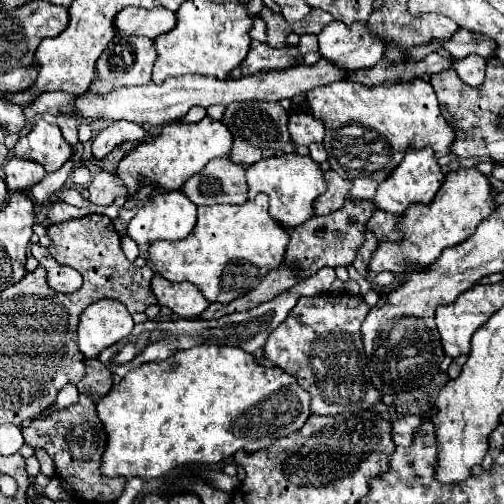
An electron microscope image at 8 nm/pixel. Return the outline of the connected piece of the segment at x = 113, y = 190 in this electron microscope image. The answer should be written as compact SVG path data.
M116 168L96 172L94 180L88 184L88 190L90 190L90 202L102 206L110 206L116 198L128 194L128 186L122 182Z

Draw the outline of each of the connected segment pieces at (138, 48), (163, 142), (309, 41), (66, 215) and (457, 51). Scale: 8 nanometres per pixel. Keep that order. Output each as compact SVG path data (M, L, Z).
M116 34L108 50L98 58L96 62L96 78L92 80L88 92L112 92L114 88L122 86L140 86L148 84L152 76L152 66L156 60L156 50L154 50L154 40L144 38L144 36L120 36Z
M204 116L198 122L174 120L162 128L160 136L154 142L142 142L128 156L124 156L120 160L120 174L124 176L124 180L136 180L136 176L146 174L162 188L178 190L190 176L204 170L204 164L208 164L212 158L228 156L230 148L232 134L220 120L214 120L210 116Z
M302 36L300 38L300 44L298 44L298 48L300 48L300 52L302 52L302 56L304 54L308 54L308 52L318 52L318 42L316 36Z
M54 196L52 208L48 210L48 220L50 220L50 224L56 224L56 222L74 220L74 218L80 218L80 216L86 216L86 214L90 214L88 208L76 208L76 206L70 206L70 204L66 204L62 198Z
M458 30L452 40L448 40L448 44L444 44L444 48L452 54L452 58L464 58L468 54L478 54L488 58L492 54L492 40L488 40L486 36L468 32L468 30Z

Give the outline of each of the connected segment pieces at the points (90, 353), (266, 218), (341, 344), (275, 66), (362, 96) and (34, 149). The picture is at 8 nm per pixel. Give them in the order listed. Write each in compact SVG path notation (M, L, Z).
M108 298L94 302L80 316L78 348L86 358L94 358L104 348L126 338L132 328L132 316L122 302Z
M260 193L252 201L244 204L216 204L216 206L198 206L197 222L192 230L192 236L178 240L178 242L166 242L160 240L148 248L148 260L156 274L164 276L170 282L192 282L198 286L198 290L204 294L210 302L228 304L238 296L244 296L260 280L274 268L278 268L284 262L284 250L290 240L290 234L280 226L278 220L274 220L268 212L269 197Z
M348 294L300 298L284 324L268 338L264 358L292 374L310 394L310 414L344 414L348 410L372 408L372 404L380 400L380 392L370 380L360 338L360 326L368 310L364 300Z
M252 40L250 52L244 58L244 62L232 72L232 78L244 78L254 76L258 72L270 72L270 70L284 70L290 64L294 64L294 58L286 54L286 50L276 50L268 46L266 42Z
M424 78L372 88L338 80L310 90L308 106L326 126L324 148L328 150L328 164L352 182L350 198L356 202L374 198L376 188L402 162L408 148L432 146L434 156L442 158L450 154L450 144L456 138L456 132L440 112L434 88Z
M38 120L32 130L16 142L14 154L44 166L46 172L56 172L72 156L72 146L64 140L60 128L48 120Z

